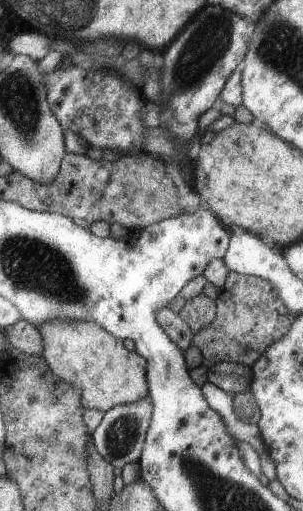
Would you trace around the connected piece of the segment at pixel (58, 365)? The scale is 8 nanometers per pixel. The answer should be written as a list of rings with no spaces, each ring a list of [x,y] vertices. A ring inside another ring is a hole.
[[[55,319],[37,329],[44,345],[42,357],[58,377],[79,389],[86,409],[106,412],[111,407],[137,403],[150,395],[146,358],[135,350],[128,350],[122,338],[107,333],[98,322]]]

